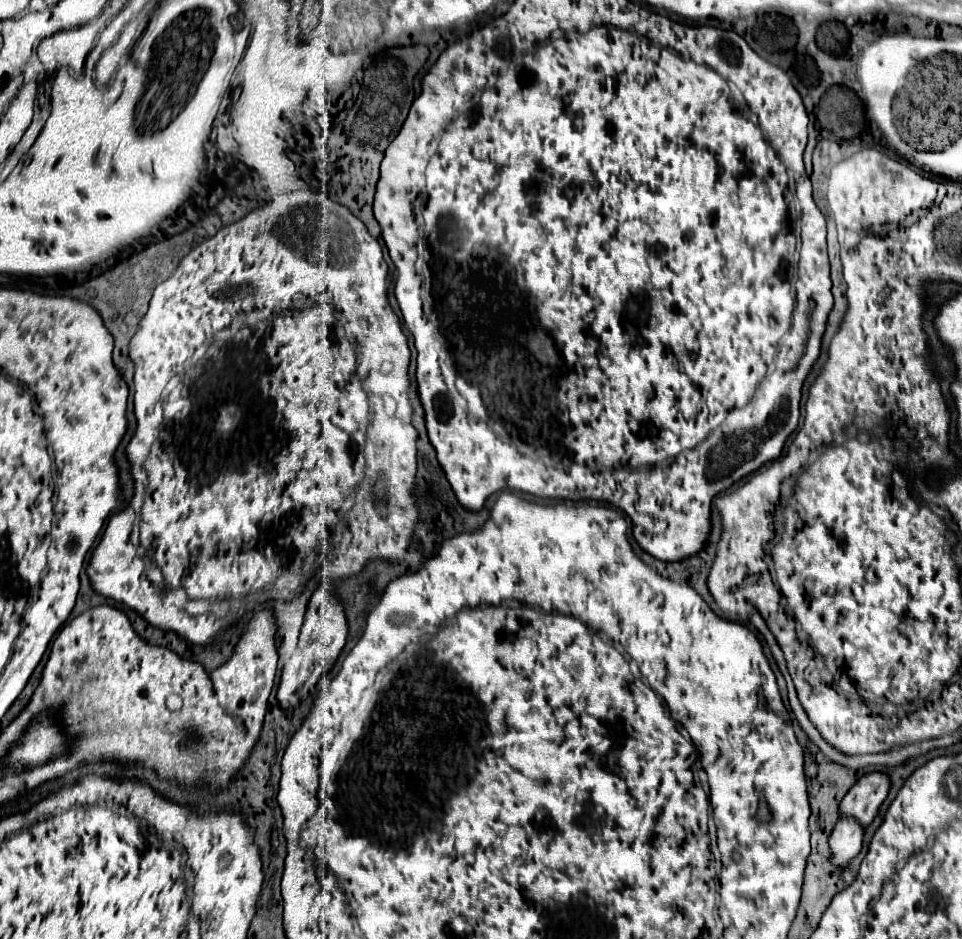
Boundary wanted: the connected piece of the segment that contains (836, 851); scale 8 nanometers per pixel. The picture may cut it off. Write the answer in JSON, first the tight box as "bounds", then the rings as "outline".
{"bounds":[829,815,863,867],"outline":[[[841,815],[829,837],[833,863],[837,867],[845,867],[845,863],[861,851],[861,841],[863,841],[863,825],[855,817]]]}

